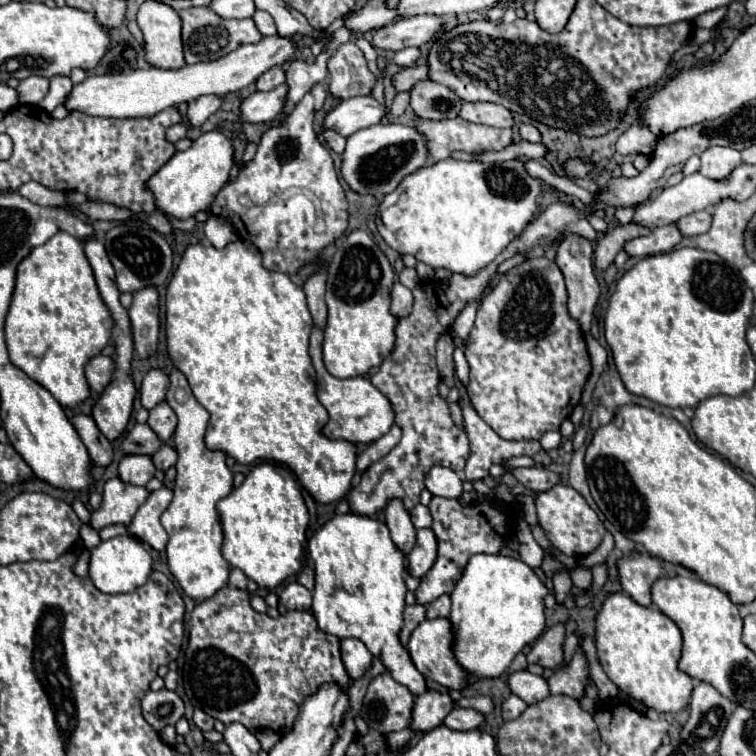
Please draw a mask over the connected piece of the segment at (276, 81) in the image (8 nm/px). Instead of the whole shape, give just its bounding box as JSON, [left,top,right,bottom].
[257,68,285,92]

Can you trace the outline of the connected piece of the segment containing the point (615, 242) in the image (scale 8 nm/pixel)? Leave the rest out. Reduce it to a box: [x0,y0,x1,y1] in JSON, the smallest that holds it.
[595,222,651,270]

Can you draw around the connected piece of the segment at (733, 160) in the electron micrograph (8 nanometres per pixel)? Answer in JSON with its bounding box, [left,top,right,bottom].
[701,146,741,178]

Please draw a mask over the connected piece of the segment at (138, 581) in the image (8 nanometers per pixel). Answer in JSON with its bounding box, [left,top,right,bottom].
[89,534,151,594]

